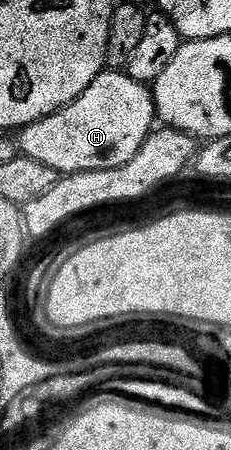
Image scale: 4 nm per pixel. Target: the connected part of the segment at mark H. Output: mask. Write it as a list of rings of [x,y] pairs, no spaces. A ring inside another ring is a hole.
[[[104,69],[89,88],[77,100],[73,100],[65,108],[45,116],[40,122],[23,127],[17,134],[17,145],[20,155],[32,158],[49,168],[53,168],[61,176],[80,174],[86,170],[108,170],[125,165],[145,144],[145,140],[153,133],[156,125],[155,96],[152,87],[146,82],[133,80],[125,72]]]

